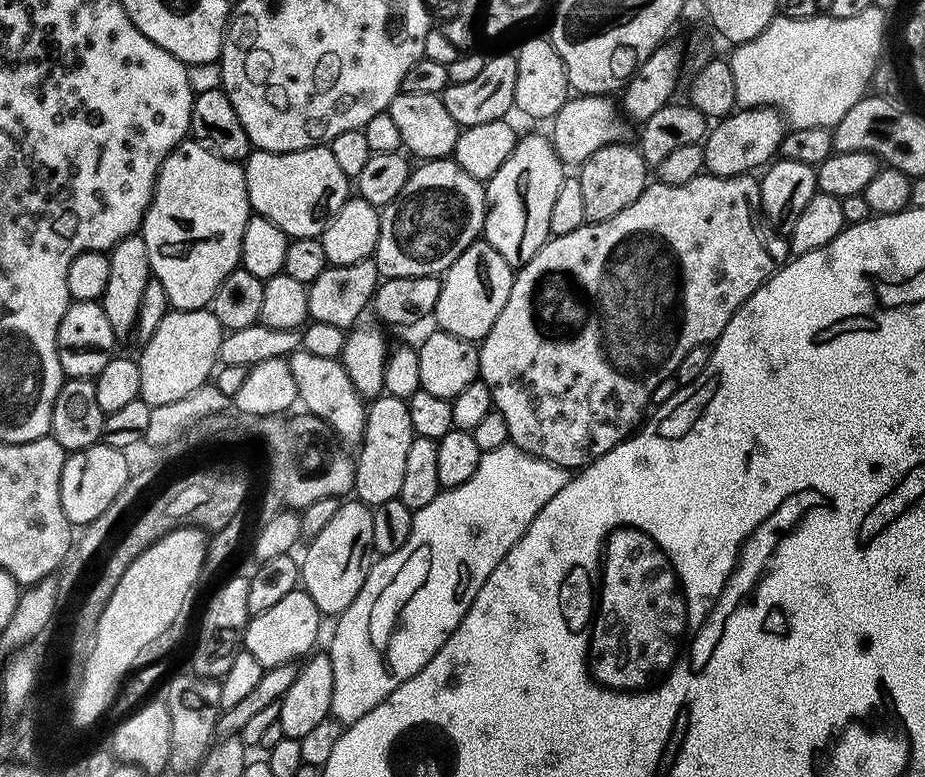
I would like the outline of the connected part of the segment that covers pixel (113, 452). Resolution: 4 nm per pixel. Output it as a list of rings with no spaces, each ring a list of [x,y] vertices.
[[[101,442],[86,450],[73,452],[65,459],[60,487],[62,510],[66,510],[66,518],[73,526],[87,526],[98,518],[126,486],[130,469],[128,470],[128,460],[124,456],[127,455],[121,449]]]

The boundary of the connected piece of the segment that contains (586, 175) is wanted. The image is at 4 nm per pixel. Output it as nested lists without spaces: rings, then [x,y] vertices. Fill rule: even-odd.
[[[617,142],[599,148],[579,167],[578,175],[582,182],[582,199],[585,204],[587,223],[610,219],[634,202],[634,199],[644,192],[649,183],[648,165],[639,149],[635,145],[630,146],[626,143]]]

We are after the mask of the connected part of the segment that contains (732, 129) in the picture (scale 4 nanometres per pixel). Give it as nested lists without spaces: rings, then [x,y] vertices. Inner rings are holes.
[[[746,108],[717,119],[702,141],[704,172],[710,176],[743,176],[763,169],[779,153],[786,121],[774,108]]]

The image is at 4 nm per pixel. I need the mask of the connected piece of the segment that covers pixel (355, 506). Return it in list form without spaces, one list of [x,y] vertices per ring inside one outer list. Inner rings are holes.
[[[355,498],[343,501],[334,514],[334,518],[325,528],[307,541],[302,563],[300,565],[300,578],[303,591],[314,598],[314,606],[325,617],[339,617],[340,613],[354,602],[358,590],[362,590],[362,582],[366,575],[364,555],[372,548],[372,535],[374,534],[374,518],[372,508]]]

